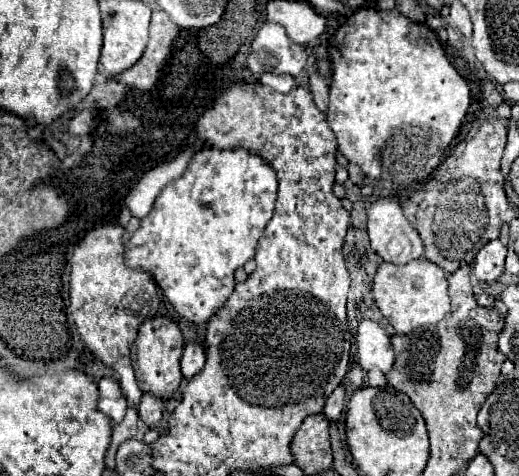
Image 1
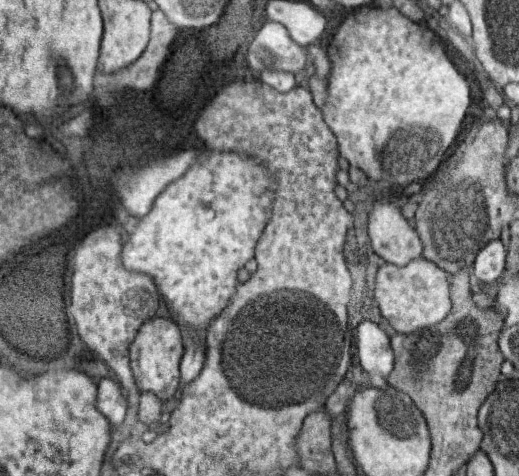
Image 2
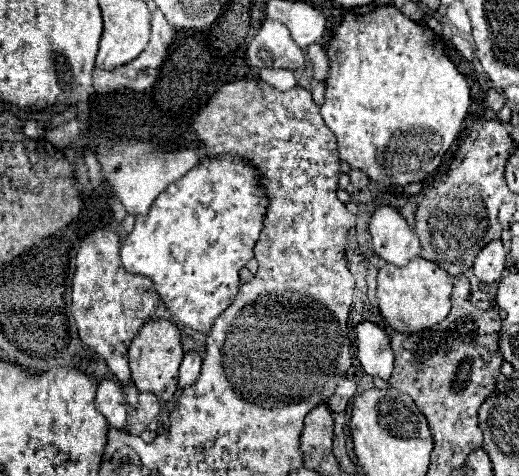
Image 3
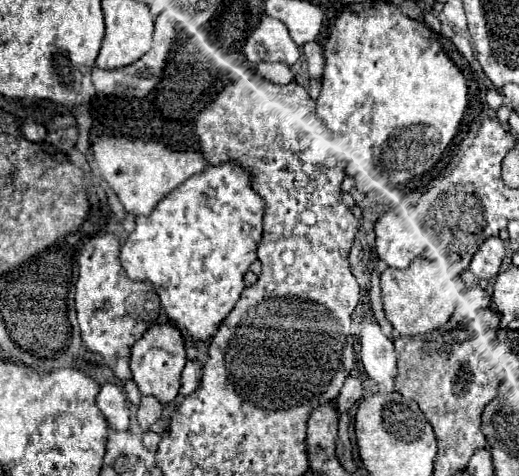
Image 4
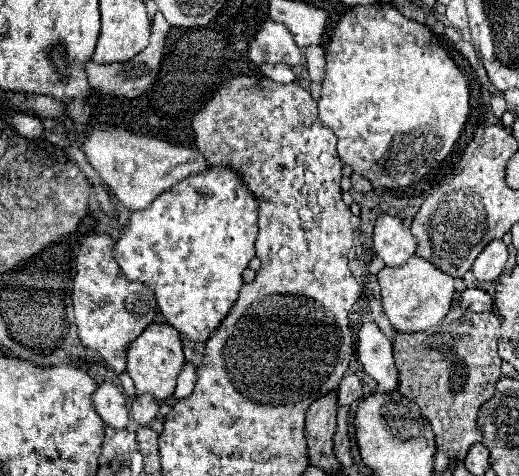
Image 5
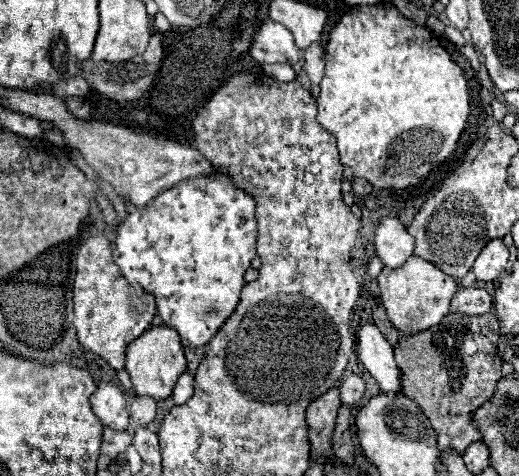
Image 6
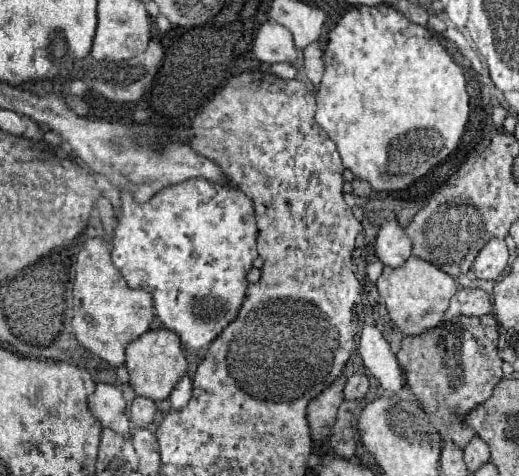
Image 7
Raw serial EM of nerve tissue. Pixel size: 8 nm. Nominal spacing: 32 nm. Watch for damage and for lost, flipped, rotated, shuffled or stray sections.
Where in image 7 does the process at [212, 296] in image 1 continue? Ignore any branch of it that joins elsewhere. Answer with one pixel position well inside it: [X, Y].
[191, 246]

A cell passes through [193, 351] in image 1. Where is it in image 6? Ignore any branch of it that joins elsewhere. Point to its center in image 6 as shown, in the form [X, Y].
[183, 392]

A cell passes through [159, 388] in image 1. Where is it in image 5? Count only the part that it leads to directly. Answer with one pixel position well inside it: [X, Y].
[154, 361]

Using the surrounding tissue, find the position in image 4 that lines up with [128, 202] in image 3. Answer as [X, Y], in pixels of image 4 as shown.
[131, 205]

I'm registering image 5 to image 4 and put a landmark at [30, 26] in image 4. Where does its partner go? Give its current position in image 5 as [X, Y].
[27, 23]

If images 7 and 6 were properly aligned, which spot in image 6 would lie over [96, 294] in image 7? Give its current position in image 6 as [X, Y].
[96, 294]

